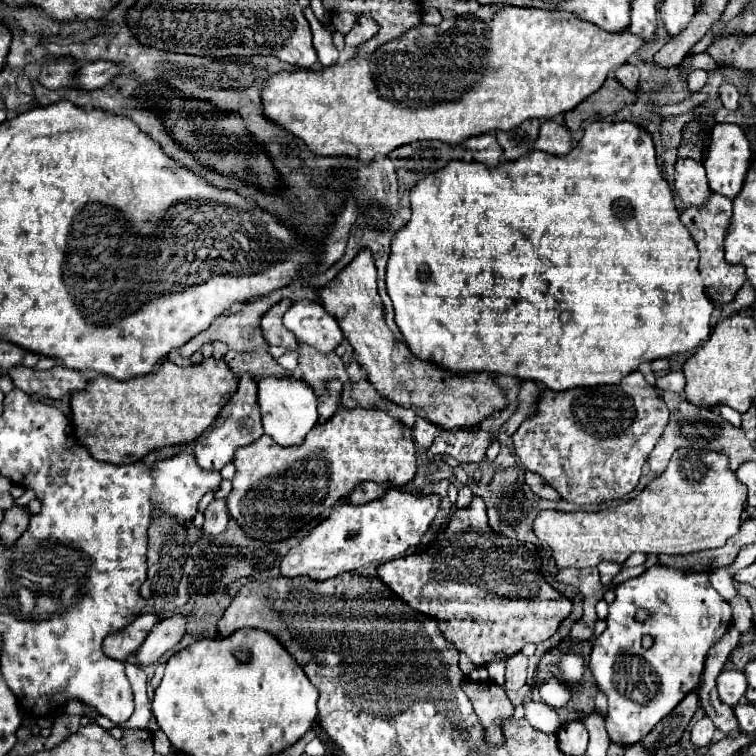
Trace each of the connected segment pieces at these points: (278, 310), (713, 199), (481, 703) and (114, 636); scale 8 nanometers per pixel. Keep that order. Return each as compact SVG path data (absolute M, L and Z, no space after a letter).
M281 299L281 303L275 303L263 317L261 317L261 331L265 335L265 341L269 345L281 345L285 349L297 349L297 339L295 335L285 329L281 323L283 313L289 309L291 299Z
M711 193L709 195L709 203L705 203L705 207L687 207L679 213L681 223L691 231L699 251L701 251L701 261L699 261L699 273L701 279L705 283L707 295L713 301L721 301L721 303L729 303L733 301L735 293L739 291L739 287L745 283L745 269L741 265L731 265L725 261L723 257L723 237L727 231L727 225L731 221L731 199L725 199L725 195L717 195Z
M461 683L465 695L473 703L473 709L479 721L485 727L487 742L493 746L504 744L504 737L499 723L513 715L513 703L505 695L505 689L497 683Z
M147 611L139 615L133 623L129 623L125 629L107 635L103 641L105 655L117 661L127 661L129 655L133 655L141 647L141 643L145 641L145 637L149 635L149 631L157 621L159 621L159 615Z

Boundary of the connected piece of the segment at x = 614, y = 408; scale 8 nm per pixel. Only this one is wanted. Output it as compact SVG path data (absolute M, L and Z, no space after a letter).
M633 371L619 385L575 387L567 391L541 389L535 413L527 417L513 433L513 447L521 465L541 475L565 501L577 505L603 503L609 499L619 499L637 487L641 467L667 423L669 409L657 389L645 381L641 371Z

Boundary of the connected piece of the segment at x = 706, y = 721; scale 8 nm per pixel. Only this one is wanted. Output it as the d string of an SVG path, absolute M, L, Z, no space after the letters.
M705 715L705 717L701 717L701 719L693 725L691 743L693 743L695 747L707 747L707 745L711 745L713 733L715 733L715 725L713 725L713 721Z

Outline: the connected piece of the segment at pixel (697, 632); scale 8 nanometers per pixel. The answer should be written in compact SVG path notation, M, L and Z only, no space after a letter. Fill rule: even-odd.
M661 565L649 567L643 575L633 577L615 589L615 601L609 605L607 629L593 641L589 657L589 669L599 689L607 695L609 707L605 713L605 727L611 741L619 747L629 747L641 741L665 715L669 715L677 703L701 681L705 657L709 649L727 633L731 623L729 603L711 587L707 573L679 573ZM639 609L647 611L647 619L633 619ZM643 635L651 635L655 645L643 653L629 653L627 649L643 649Z

